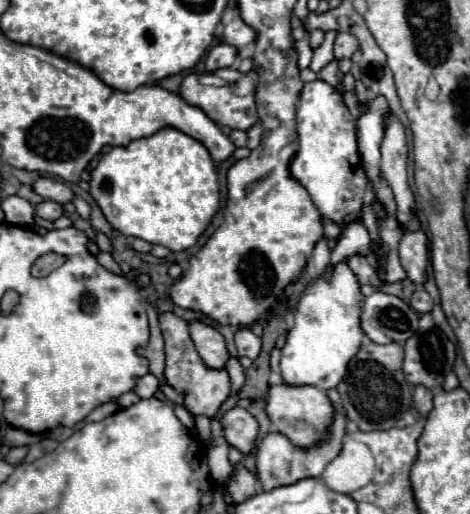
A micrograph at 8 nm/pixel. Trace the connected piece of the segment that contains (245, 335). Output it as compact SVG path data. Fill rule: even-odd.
M243 327L235 333L235 345L237 345L237 351L239 355L243 357L249 357L249 359L255 359L261 351L261 339L257 335L251 333L251 329Z

